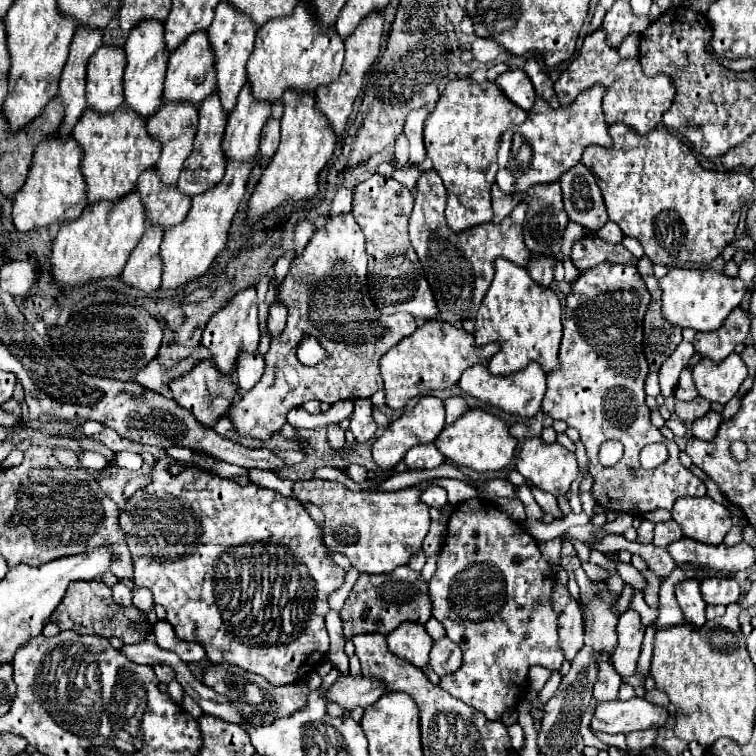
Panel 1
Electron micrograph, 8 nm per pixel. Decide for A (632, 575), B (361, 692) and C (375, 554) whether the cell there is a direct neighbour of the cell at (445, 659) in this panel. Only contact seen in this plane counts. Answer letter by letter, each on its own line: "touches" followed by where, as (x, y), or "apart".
A: apart
B: apart
C: apart

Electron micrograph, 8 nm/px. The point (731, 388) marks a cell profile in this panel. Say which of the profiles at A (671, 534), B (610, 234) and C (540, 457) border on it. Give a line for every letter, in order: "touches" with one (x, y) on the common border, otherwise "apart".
A: apart
B: apart
C: apart

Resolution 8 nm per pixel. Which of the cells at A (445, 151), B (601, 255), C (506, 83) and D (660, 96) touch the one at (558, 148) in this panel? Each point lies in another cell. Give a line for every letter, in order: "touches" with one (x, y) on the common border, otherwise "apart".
A: touches (499, 142)
B: apart
C: touches (533, 104)
D: touches (602, 100)

